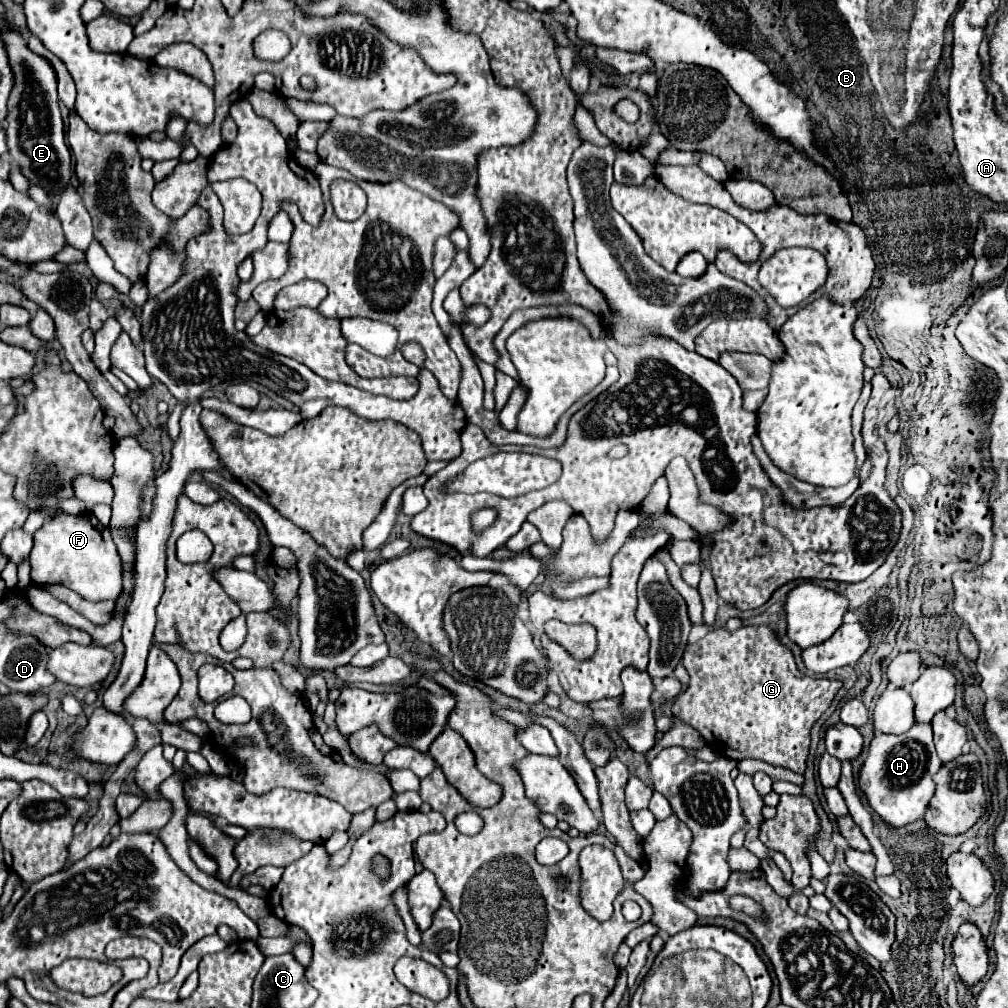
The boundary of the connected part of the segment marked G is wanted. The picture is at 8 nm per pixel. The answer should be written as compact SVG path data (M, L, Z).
M749 625L733 633L727 629L711 629L701 641L687 645L681 663L689 671L691 681L689 687L675 699L671 711L683 723L697 729L711 749L735 761L761 759L773 767L805 773L811 727L833 703L843 685L841 681L803 675L797 669L793 653L779 641L777 633L769 625Z

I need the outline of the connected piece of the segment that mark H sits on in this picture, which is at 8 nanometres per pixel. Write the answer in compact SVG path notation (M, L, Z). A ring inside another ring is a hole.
M915 723L901 735L877 733L859 773L859 789L867 795L869 805L881 815L883 821L891 827L903 827L923 817L935 793L933 775L941 765L943 763L937 757L929 723Z

